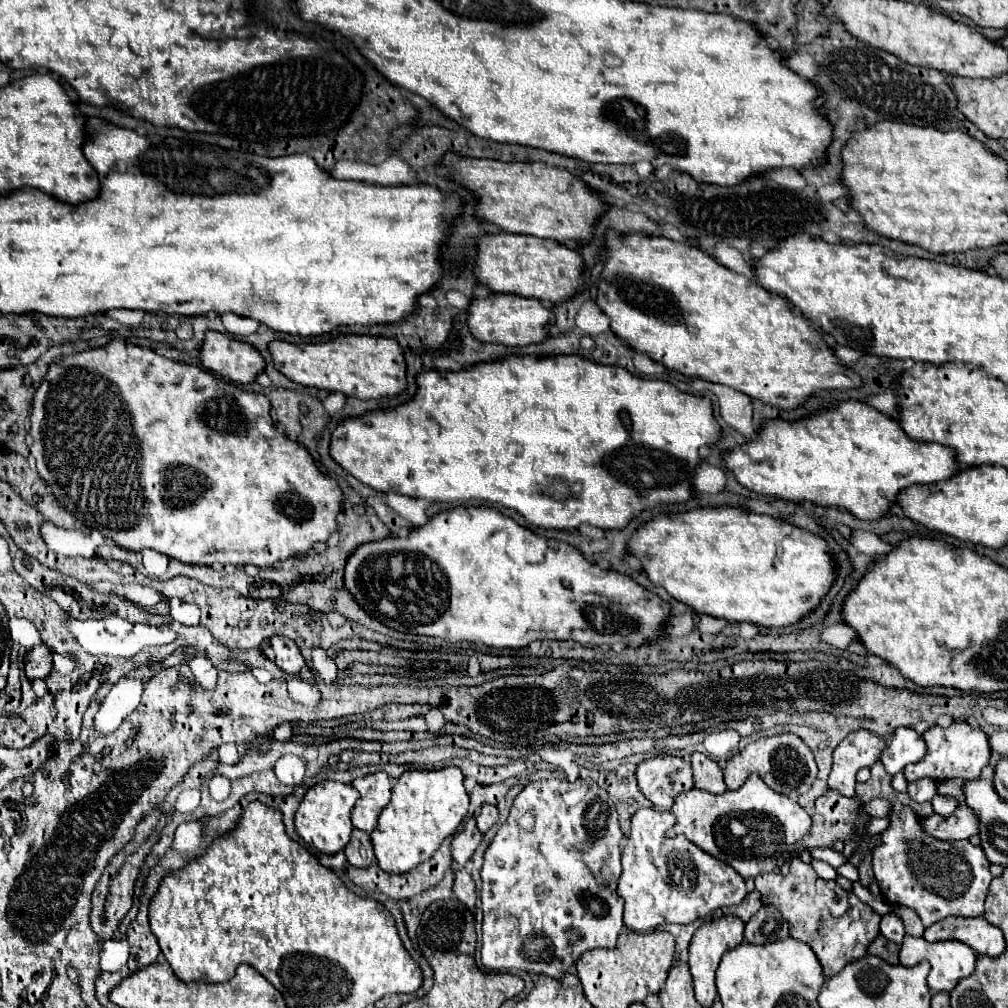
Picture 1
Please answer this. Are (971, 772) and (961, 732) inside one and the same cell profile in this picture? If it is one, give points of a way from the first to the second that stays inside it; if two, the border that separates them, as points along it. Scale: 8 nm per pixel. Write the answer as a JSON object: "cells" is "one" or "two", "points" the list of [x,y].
{"cells":"one","points":[[961,773]]}

